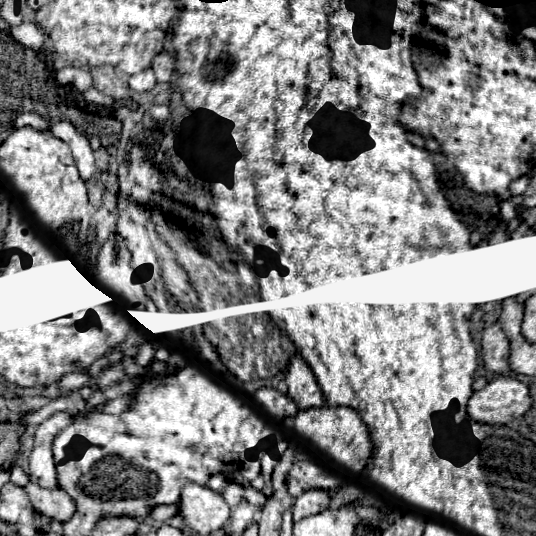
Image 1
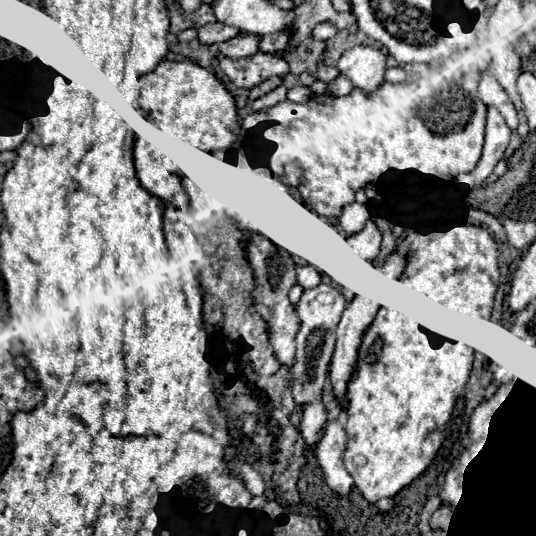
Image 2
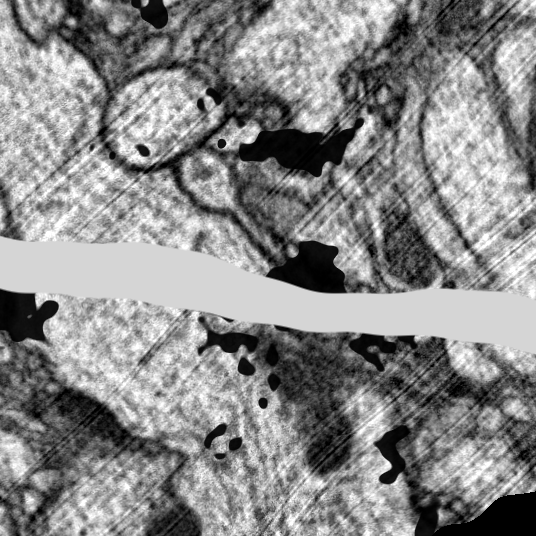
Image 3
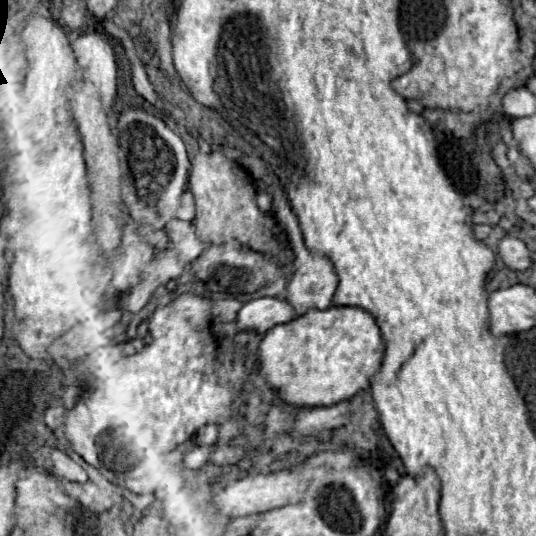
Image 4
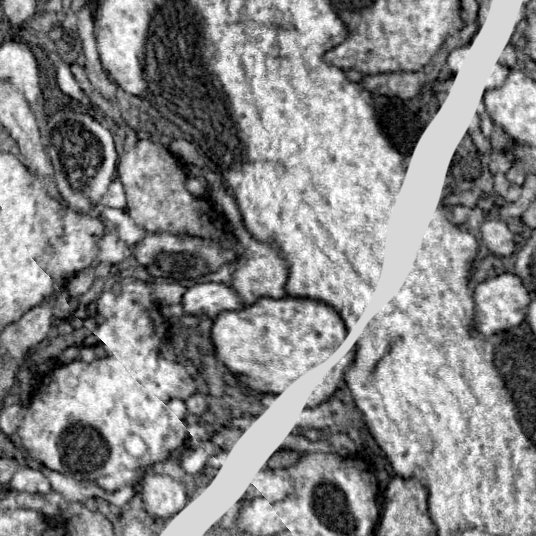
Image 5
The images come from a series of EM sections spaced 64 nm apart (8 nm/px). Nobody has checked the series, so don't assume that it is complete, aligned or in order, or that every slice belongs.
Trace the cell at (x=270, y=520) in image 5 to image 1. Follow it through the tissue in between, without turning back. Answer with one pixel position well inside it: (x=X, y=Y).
(x=330, y=531)

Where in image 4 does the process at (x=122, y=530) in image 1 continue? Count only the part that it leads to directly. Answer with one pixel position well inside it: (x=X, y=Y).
(x=93, y=498)

